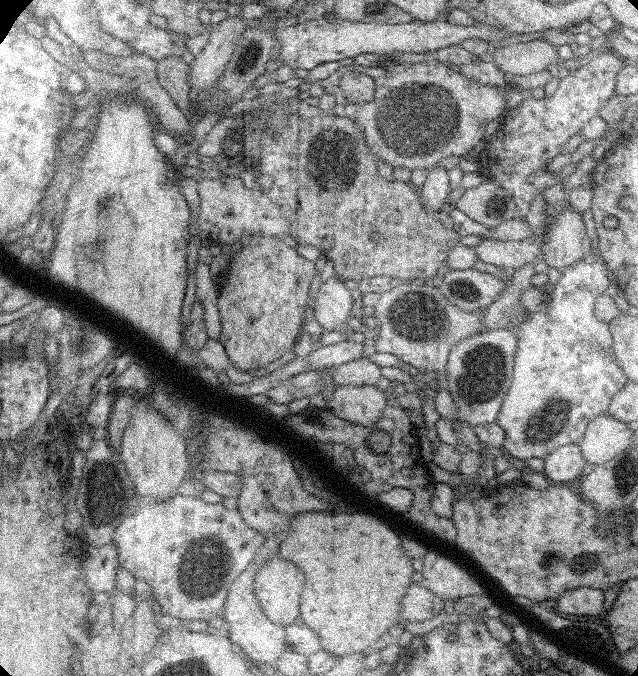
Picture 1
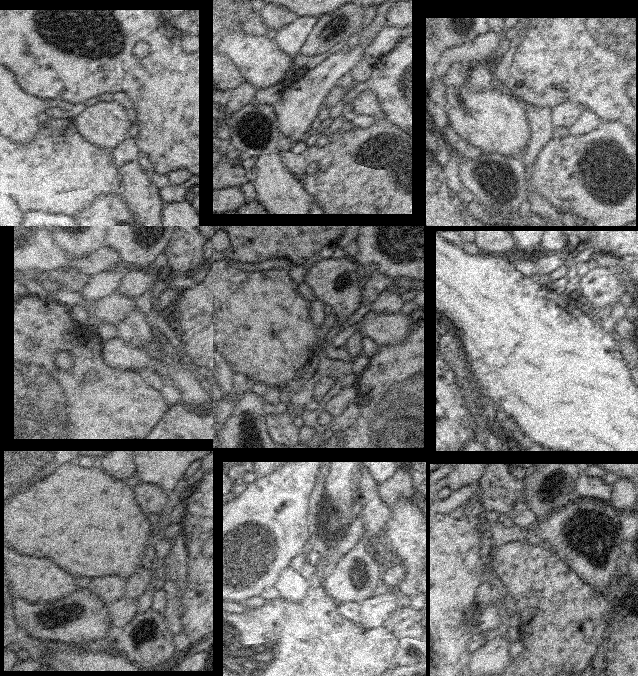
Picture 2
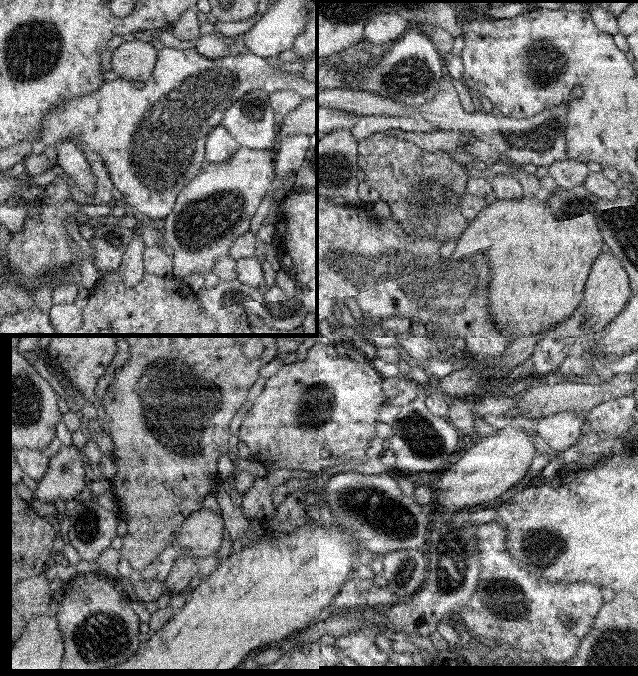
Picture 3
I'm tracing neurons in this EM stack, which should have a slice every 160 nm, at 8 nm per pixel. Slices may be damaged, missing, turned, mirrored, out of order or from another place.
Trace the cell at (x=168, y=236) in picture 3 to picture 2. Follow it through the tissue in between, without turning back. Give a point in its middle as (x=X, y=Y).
(x=416, y=239)

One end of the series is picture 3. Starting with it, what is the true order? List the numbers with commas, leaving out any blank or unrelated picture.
3, 2, 1

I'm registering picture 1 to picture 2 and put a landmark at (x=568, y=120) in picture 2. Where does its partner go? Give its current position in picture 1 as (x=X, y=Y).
(x=213, y=488)

